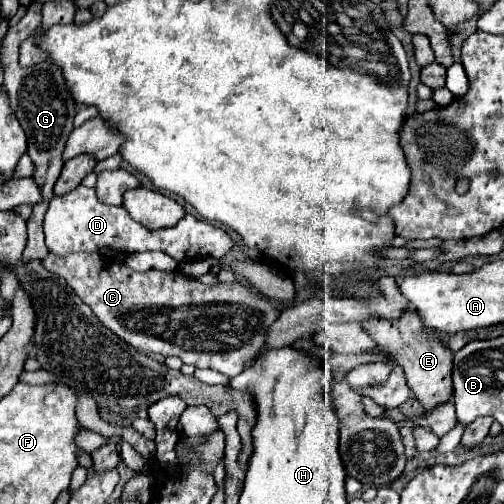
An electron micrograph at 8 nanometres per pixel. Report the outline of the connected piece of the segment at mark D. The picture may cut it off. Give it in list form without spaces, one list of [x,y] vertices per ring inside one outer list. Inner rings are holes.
[[[78,186],[66,196],[54,196],[44,214],[44,234],[46,246],[50,252],[58,256],[66,256],[72,252],[98,252],[100,248],[116,248],[124,252],[152,252],[160,250],[172,256],[176,262],[194,260],[194,258],[222,258],[230,248],[232,240],[222,230],[208,222],[196,220],[192,214],[186,214],[176,226],[164,230],[146,230],[142,224],[134,224],[132,216],[126,214],[124,206],[108,206],[96,198],[94,188]]]

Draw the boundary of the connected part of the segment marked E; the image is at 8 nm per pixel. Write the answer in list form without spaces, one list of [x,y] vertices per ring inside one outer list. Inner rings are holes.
[[[408,310],[400,320],[372,318],[368,322],[362,322],[362,328],[384,352],[388,352],[404,368],[408,386],[426,410],[434,410],[436,406],[452,398],[452,352],[436,336],[430,336],[430,332],[422,330],[418,314]]]

